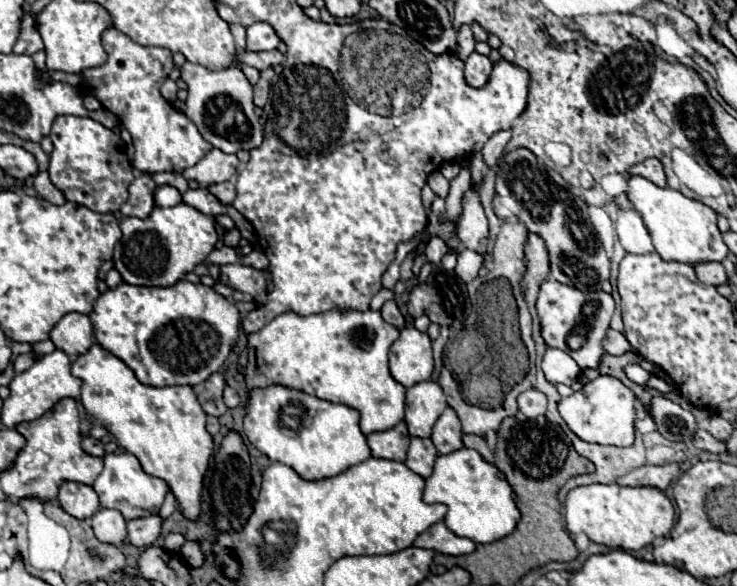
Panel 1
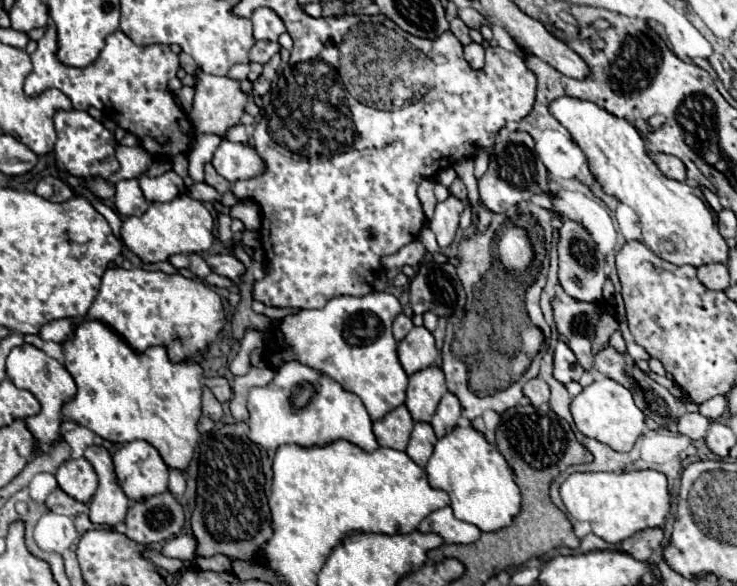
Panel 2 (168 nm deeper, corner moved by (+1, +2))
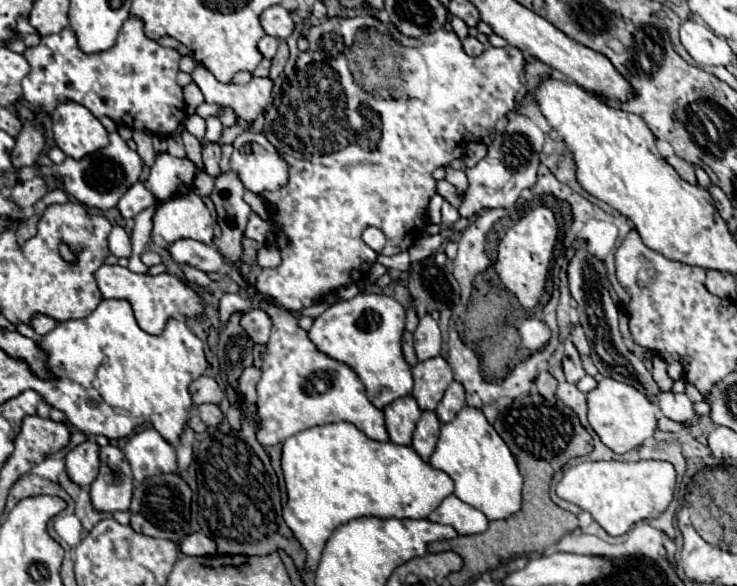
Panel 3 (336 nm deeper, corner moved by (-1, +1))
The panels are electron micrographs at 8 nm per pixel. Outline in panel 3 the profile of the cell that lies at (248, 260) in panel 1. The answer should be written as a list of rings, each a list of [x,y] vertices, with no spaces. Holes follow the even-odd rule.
[[[201,171],[199,177],[193,181],[193,191],[201,197],[207,197],[213,191],[213,179],[205,171]]]

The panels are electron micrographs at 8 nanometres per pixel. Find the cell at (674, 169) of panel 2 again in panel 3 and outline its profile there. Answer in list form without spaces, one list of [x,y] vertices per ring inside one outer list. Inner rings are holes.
[[[673,155],[673,157],[667,157],[667,163],[669,163],[685,181],[689,181],[689,183],[693,183],[693,185],[697,183],[697,181],[695,181],[695,169],[693,169],[685,159]]]

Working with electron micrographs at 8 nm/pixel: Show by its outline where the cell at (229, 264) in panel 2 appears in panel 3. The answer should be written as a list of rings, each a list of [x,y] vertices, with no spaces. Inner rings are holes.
[[[179,239],[177,243],[173,243],[173,247],[169,247],[169,253],[177,263],[193,265],[205,273],[221,271],[225,263],[223,255],[215,247],[197,243],[193,239]]]

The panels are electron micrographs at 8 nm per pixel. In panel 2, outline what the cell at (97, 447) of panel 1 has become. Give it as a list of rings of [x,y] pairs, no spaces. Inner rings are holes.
[[[89,446],[85,448],[85,458],[99,474],[99,488],[89,502],[91,522],[107,526],[123,522],[129,508],[129,498],[123,494],[123,490],[119,490],[119,482],[115,482],[115,466],[109,450],[103,446]]]

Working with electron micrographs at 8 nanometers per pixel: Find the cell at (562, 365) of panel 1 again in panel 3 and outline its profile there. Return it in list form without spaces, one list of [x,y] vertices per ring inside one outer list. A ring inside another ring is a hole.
[[[565,339],[563,345],[565,345],[565,357],[563,357],[563,373],[565,373],[565,379],[569,383],[577,383],[581,377],[585,377],[585,369],[581,365],[579,353],[573,347],[571,339]]]

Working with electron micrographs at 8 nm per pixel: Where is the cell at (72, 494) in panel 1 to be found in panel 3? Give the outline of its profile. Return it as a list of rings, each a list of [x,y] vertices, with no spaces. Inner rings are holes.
[[[85,441],[71,449],[65,457],[65,467],[69,479],[87,489],[99,473],[99,445],[95,441]]]

